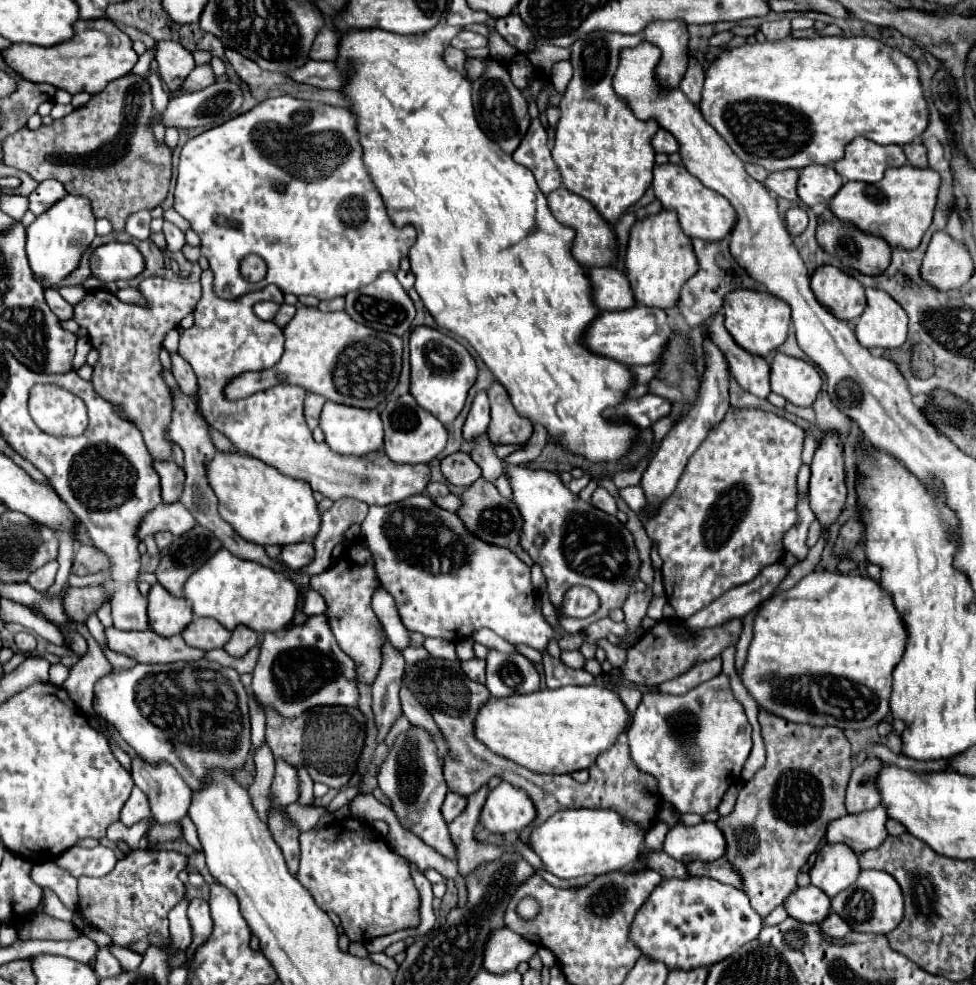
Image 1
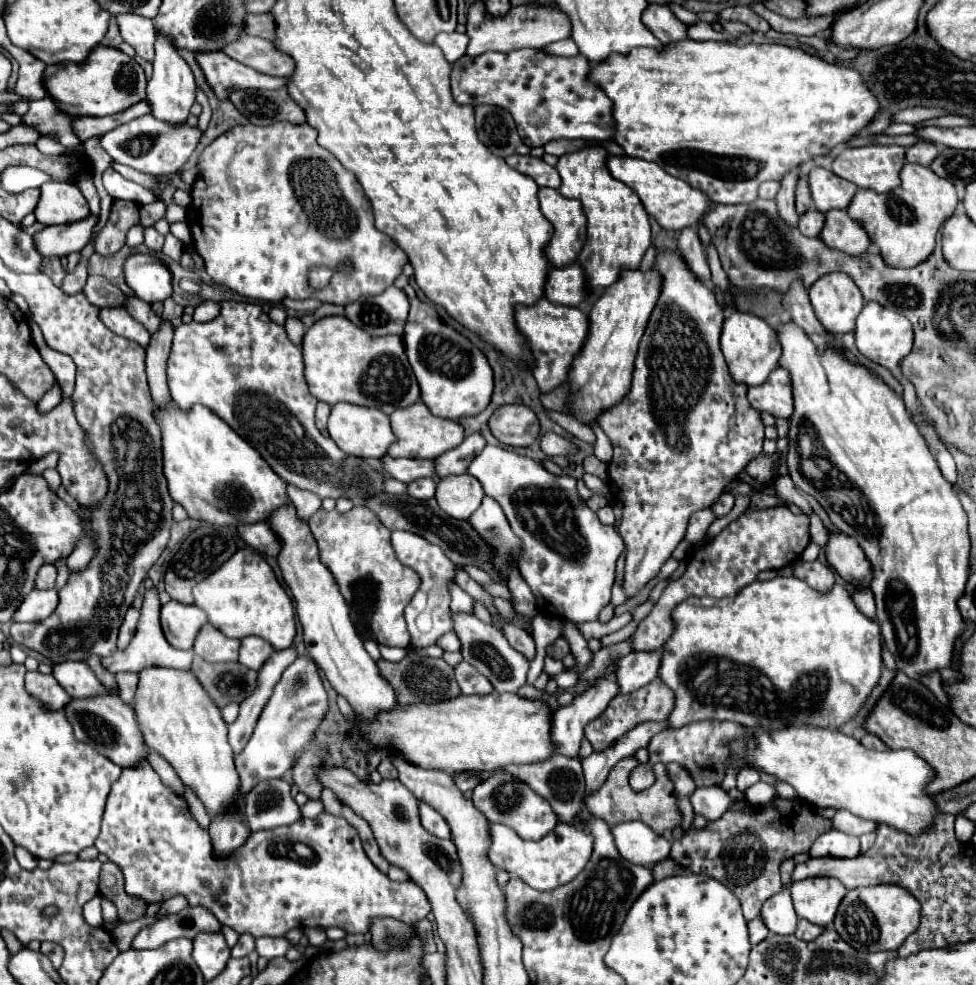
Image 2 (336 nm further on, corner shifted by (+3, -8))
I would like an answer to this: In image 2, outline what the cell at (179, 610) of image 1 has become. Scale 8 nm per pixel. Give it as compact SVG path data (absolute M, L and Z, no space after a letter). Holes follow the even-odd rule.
M180 601L162 605L160 613L164 635L176 649L192 649L198 631L208 621L206 613L198 605L184 605Z

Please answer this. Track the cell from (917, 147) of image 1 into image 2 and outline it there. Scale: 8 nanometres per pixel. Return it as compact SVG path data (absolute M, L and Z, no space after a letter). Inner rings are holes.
M918 141L906 149L906 161L928 167L938 155L938 147L928 141Z

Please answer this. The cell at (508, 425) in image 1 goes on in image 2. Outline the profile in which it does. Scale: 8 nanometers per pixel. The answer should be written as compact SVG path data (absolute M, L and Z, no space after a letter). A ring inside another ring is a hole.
M502 405L488 421L492 435L510 447L528 447L540 433L534 411L526 405Z

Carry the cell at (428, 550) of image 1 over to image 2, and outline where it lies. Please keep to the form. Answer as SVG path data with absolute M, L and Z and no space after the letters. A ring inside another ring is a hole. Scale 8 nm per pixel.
M394 531L392 533L392 547L396 551L396 557L404 565L412 567L422 579L420 589L416 591L416 595L412 597L412 601L408 603L408 607L404 611L406 623L408 623L408 631L412 635L412 645L414 647L434 645L446 631L452 631L452 619L450 619L450 613L448 613L448 607L450 607L448 581L454 579L456 565L444 555L444 551L440 547L436 547L434 543L428 543L426 539L422 539L416 533Z

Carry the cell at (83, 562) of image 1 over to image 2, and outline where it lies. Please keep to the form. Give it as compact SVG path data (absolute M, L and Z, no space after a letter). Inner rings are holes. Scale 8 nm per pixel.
M54 565L40 567L36 575L36 589L54 589L54 581L56 581L56 567Z

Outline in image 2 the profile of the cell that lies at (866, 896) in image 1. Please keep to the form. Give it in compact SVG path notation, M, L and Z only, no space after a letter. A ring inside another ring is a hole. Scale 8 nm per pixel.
M870 885L850 889L836 911L834 927L838 935L856 951L896 951L920 925L920 903L898 885Z

